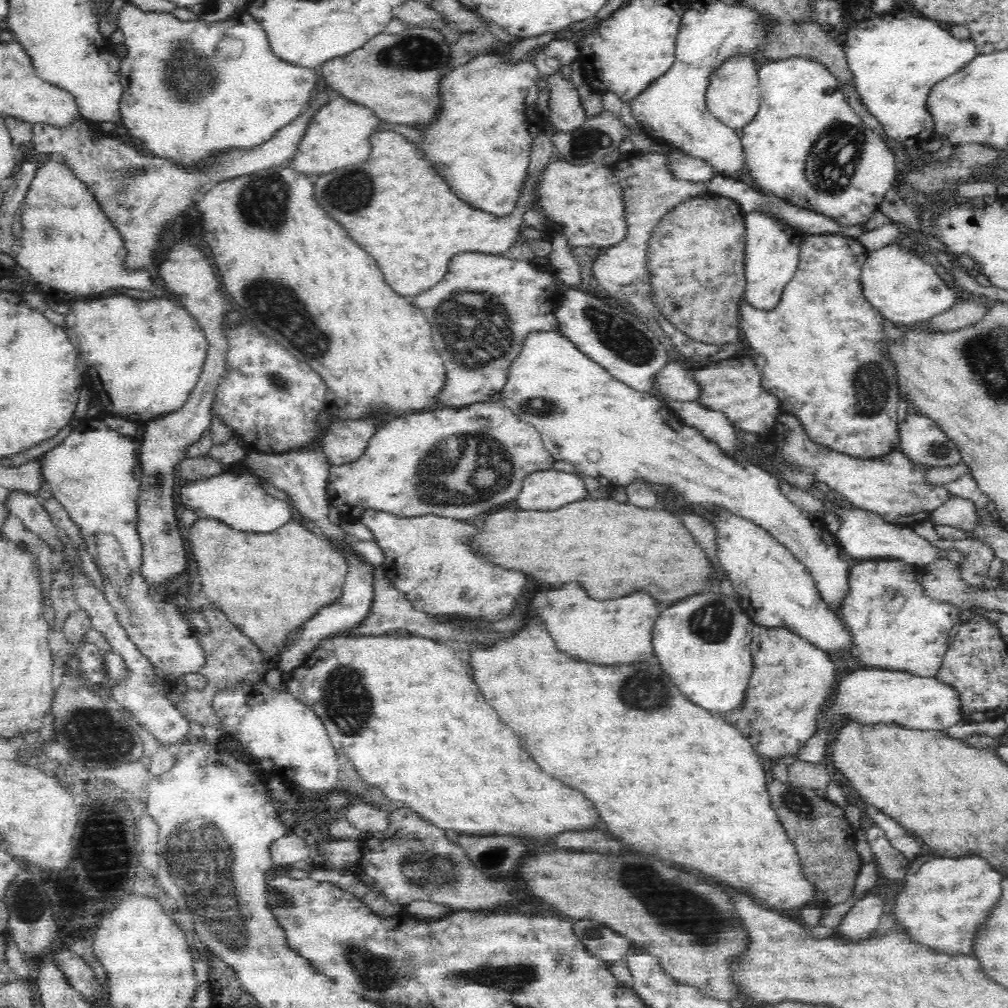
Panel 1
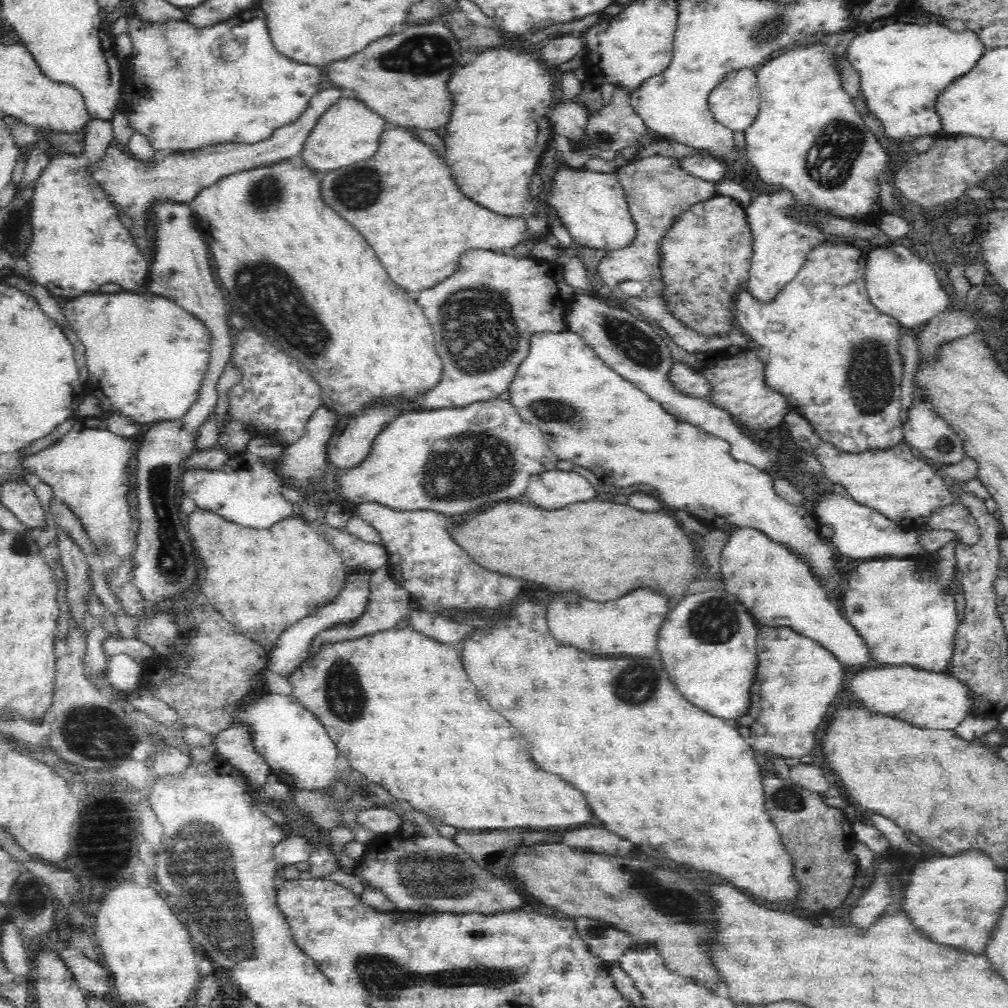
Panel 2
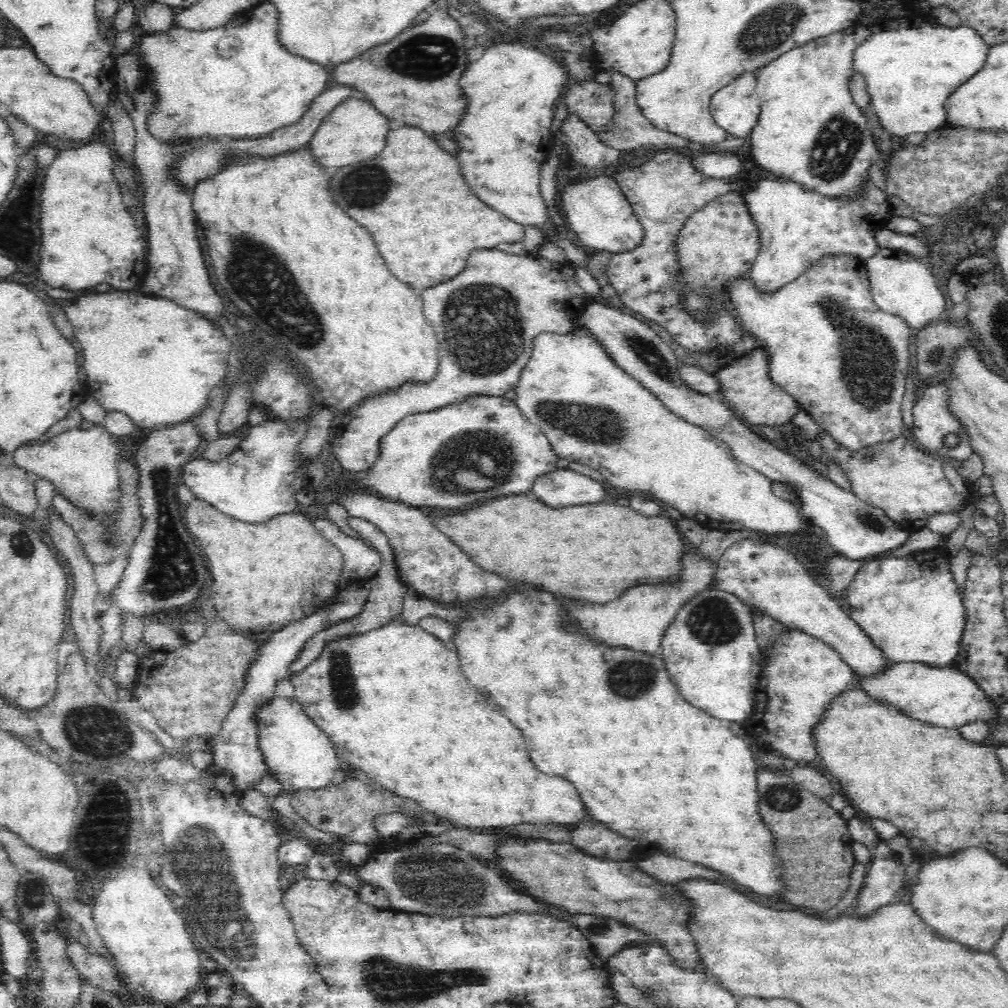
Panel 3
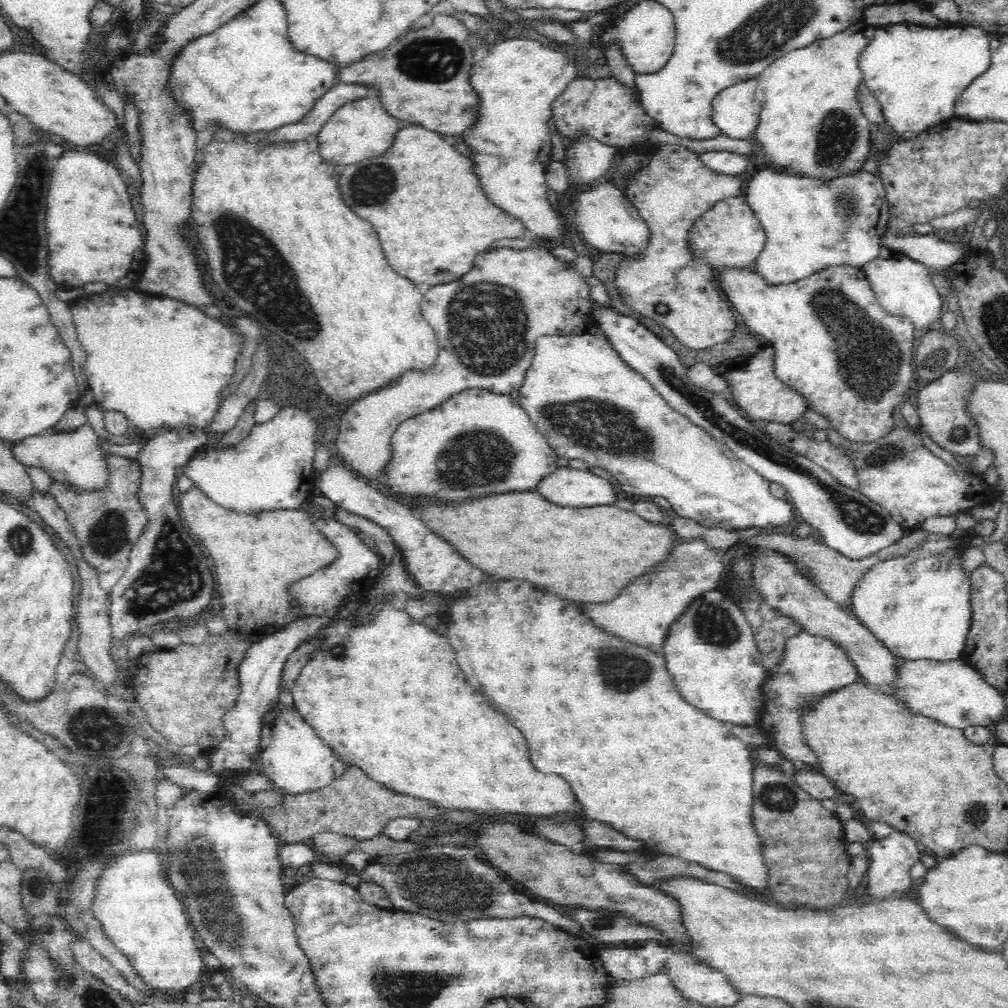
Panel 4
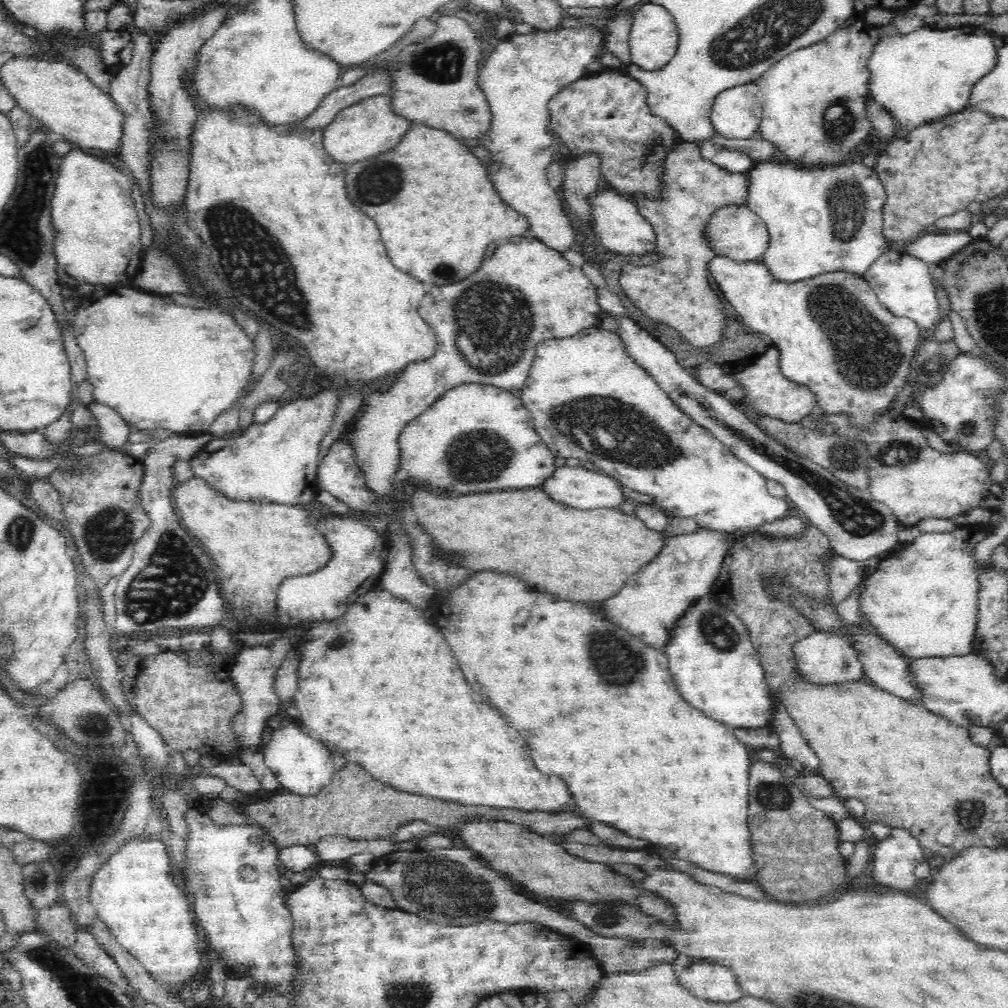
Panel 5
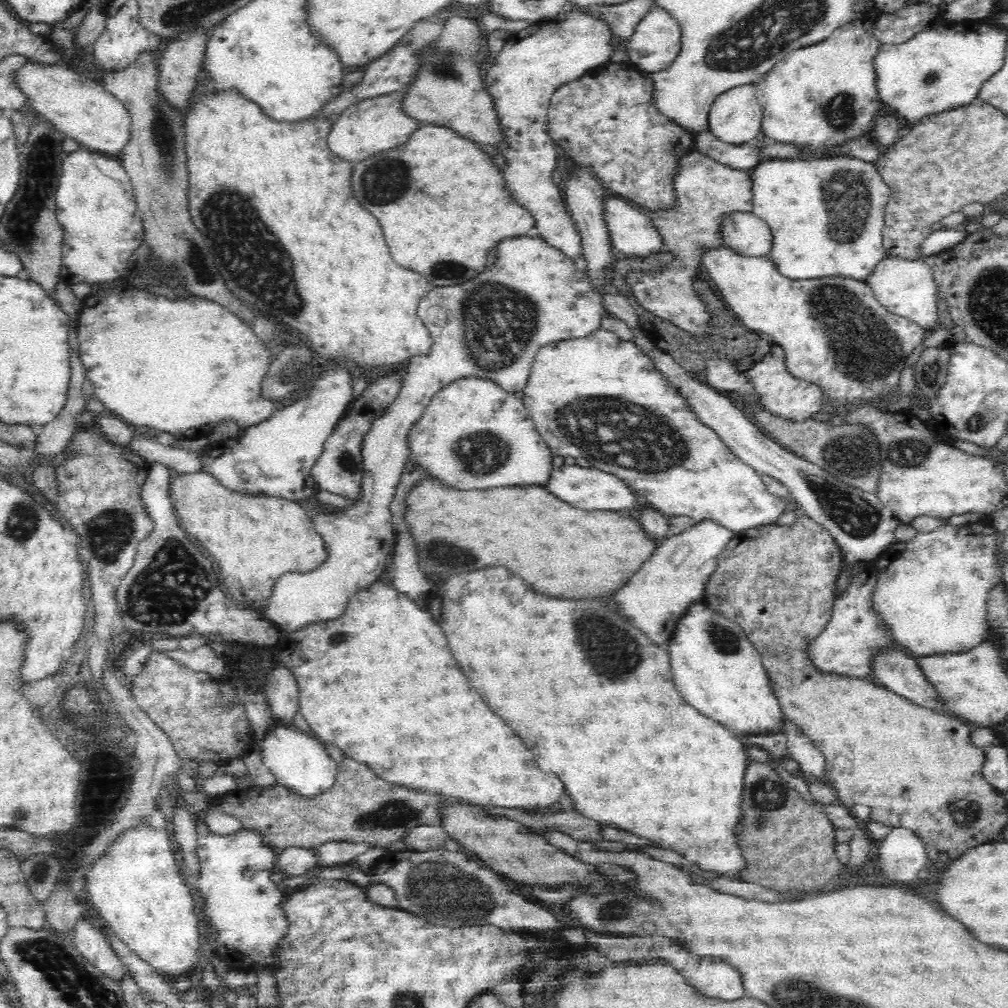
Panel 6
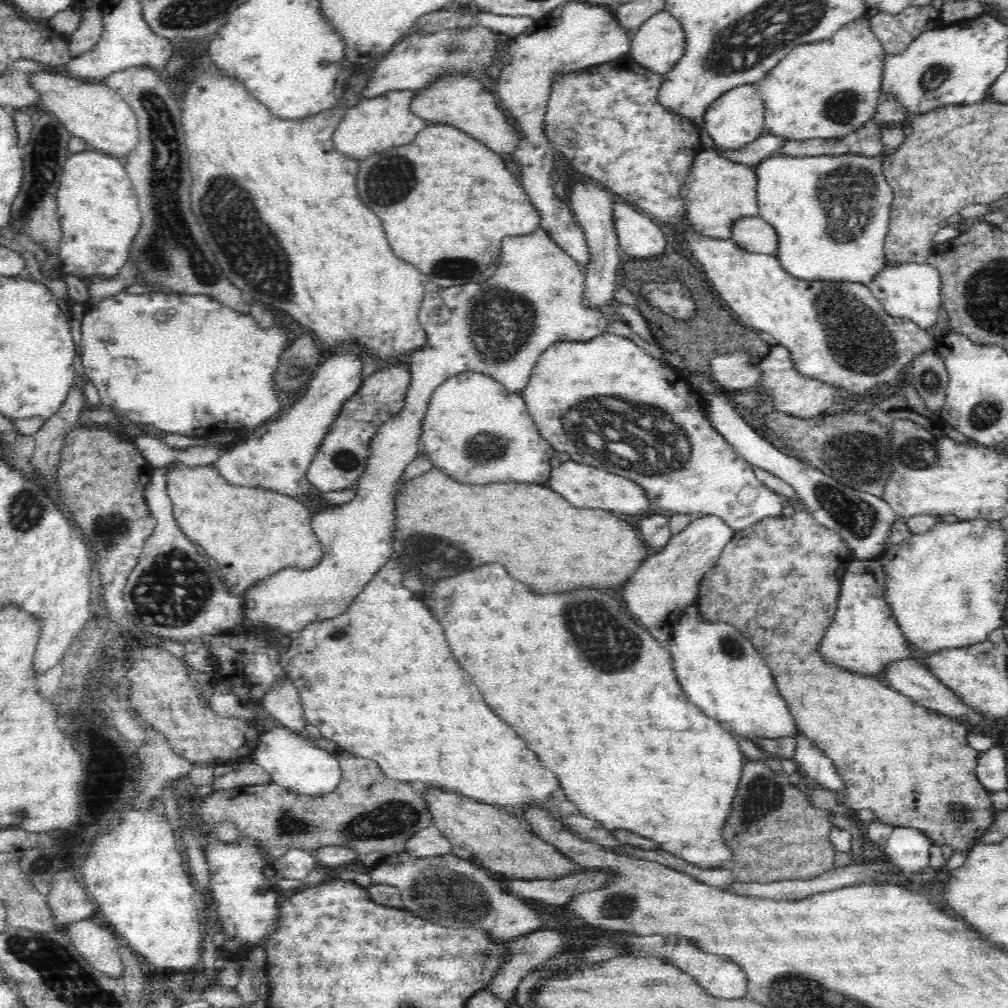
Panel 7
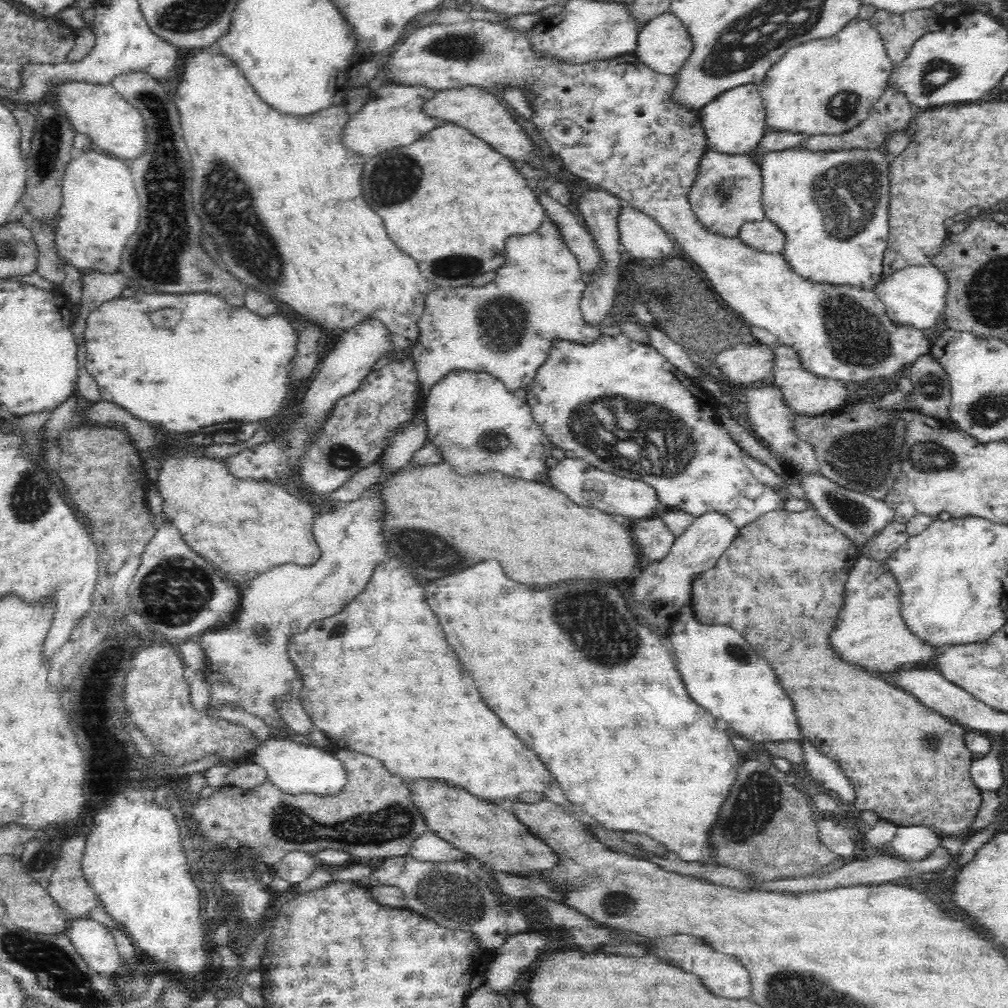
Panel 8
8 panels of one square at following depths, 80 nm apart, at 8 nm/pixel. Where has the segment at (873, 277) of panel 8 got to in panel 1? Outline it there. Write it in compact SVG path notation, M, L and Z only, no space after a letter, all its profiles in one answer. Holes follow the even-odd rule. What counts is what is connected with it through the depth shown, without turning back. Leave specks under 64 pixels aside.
M758 208L745 213L745 229L745 299L760 310L772 310L779 304L786 285L794 278L799 267L800 251L810 234L800 232L770 212Z

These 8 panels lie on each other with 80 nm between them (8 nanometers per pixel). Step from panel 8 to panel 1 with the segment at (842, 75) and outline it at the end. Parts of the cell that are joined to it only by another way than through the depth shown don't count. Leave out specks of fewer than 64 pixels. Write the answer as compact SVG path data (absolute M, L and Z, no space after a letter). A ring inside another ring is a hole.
M786 56L784 60L772 60L768 64L764 64L762 68L758 68L758 86L761 92L761 104L759 111L756 113L754 120L750 121L743 128L743 153L745 158L745 166L749 169L751 176L760 184L763 192L769 191L770 194L783 198L788 202L802 208L819 212L835 218L837 222L848 226L848 224L865 224L868 218L872 216L872 212L879 210L880 202L884 200L886 190L892 188L892 182L896 180L896 160L894 154L890 152L890 148L886 146L886 142L882 138L868 129L865 125L862 126L862 120L850 106L846 96L840 89L839 80L824 66L811 56Z

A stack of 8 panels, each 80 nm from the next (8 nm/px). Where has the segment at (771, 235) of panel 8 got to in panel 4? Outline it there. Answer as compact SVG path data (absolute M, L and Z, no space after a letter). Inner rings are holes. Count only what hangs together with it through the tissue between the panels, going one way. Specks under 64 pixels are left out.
M744 195L716 203L697 220L697 223L694 223L693 230L689 234L691 247L696 250L695 254L705 256L714 273L726 266L730 268L732 266L734 268L754 266L755 260L764 250L766 239L764 227L757 214L750 208Z

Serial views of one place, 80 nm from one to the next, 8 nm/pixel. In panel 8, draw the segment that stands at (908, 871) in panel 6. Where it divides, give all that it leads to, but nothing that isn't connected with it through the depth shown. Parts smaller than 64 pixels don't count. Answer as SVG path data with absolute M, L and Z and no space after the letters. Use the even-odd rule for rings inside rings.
M906 825L897 828L891 843L898 856L908 861L918 861L938 848L942 842L941 838L934 827Z

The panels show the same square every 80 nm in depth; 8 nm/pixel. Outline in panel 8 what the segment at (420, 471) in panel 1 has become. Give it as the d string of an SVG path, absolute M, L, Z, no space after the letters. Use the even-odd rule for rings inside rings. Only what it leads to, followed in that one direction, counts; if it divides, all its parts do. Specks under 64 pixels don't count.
M475 371L450 372L430 388L430 394L424 405L423 413L428 427L427 438L438 445L444 460L450 466L454 466L458 474L498 470L508 476L524 480L547 481L549 469L546 467L546 458L552 456L554 445L543 434L542 427L534 421L528 403L514 396L498 378Z

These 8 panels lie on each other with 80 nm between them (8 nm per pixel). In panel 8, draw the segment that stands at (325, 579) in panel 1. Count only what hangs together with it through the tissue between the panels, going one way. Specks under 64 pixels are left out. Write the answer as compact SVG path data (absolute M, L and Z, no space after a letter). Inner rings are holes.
M191 452L184 454L164 454L161 459L160 472L156 480L158 495L162 499L162 513L168 524L176 527L182 540L202 558L212 562L218 572L237 588L240 582L249 582L250 578L268 572L270 568L282 563L300 565L314 564L321 555L313 533L316 513L314 508L291 494L282 486L267 478L237 478L231 473L227 458L212 458Z

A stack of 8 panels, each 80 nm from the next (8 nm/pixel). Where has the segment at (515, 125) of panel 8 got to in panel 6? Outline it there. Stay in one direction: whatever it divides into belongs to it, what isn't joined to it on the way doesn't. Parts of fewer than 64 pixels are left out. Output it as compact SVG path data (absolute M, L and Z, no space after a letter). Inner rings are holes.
M458 14L442 22L443 27L435 47L425 52L423 65L417 72L415 81L404 90L404 112L421 124L446 126L468 140L500 146L500 142L505 143L506 135L494 100L485 89L478 68L482 28L470 16Z

